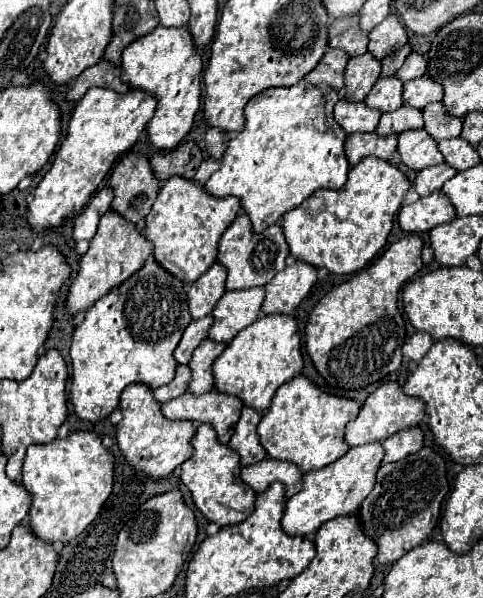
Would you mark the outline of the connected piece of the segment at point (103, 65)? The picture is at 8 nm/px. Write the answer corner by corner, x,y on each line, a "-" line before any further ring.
99,60
95,66
87,68
79,78
75,78
75,82
69,86
65,100
77,102
93,86
111,88
115,92
127,92
129,90
129,86
121,82
121,68
111,66
107,60

